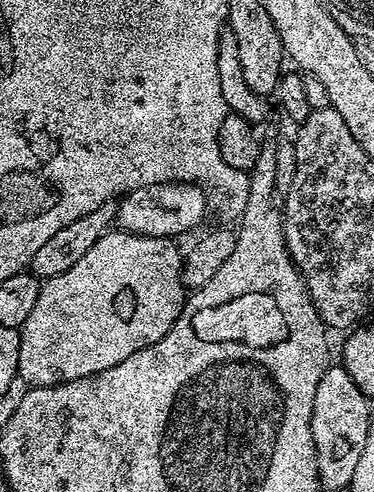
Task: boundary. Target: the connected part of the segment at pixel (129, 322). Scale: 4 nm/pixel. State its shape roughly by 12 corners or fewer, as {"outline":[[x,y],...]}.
{"outline":[[111,229],[44,278],[18,378],[55,387],[161,341],[171,237]]}

